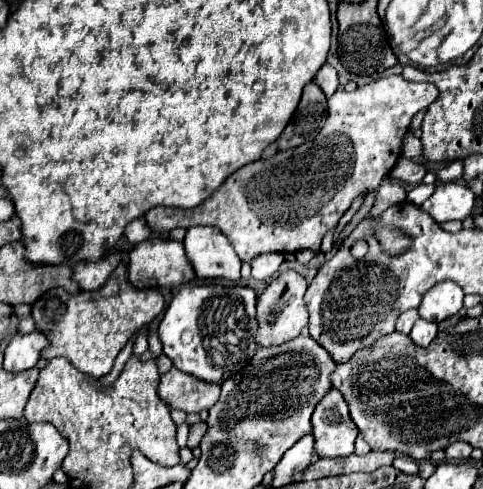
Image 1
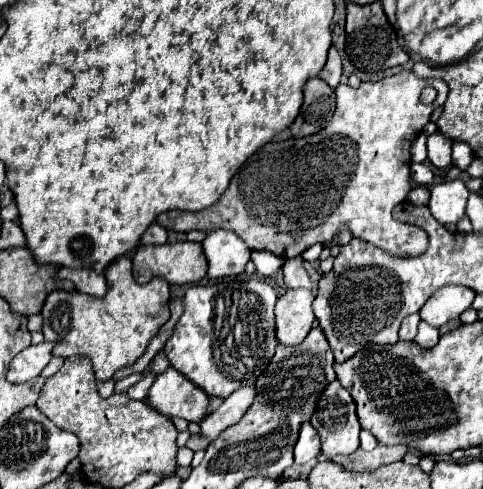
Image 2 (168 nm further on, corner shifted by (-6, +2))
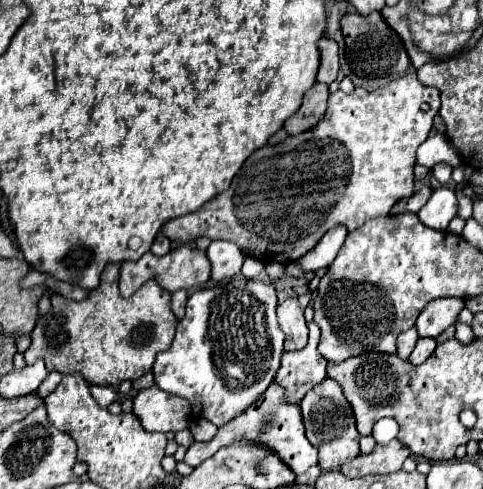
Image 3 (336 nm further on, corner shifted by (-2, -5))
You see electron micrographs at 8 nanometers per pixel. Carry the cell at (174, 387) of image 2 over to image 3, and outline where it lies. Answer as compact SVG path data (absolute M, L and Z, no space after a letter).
M157 385L141 389L133 399L133 413L147 431L179 431L189 425L191 405L179 395L171 395Z

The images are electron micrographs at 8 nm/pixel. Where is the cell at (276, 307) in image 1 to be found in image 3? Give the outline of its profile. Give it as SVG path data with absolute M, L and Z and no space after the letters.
M287 297L277 305L277 321L285 333L285 351L299 351L307 345L307 323L297 297Z

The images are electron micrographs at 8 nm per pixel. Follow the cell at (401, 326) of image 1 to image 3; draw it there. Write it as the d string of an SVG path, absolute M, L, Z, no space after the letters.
M415 327L403 331L403 333L397 337L397 355L403 357L403 359L407 359L407 357L411 355L417 339L419 339L419 335L417 335L417 329L415 329Z

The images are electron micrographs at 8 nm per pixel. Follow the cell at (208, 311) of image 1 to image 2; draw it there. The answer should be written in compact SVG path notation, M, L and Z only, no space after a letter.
M249 278L245 282L191 286L183 300L185 312L163 350L177 372L197 384L207 396L227 398L243 384L255 382L267 370L279 344L273 316L277 292L271 284Z

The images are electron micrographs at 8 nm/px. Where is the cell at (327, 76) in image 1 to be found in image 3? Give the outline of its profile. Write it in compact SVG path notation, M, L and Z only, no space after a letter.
M323 37L319 41L319 51L321 51L321 67L319 67L319 73L317 73L317 81L331 85L337 79L337 73L339 73L337 43L333 39Z

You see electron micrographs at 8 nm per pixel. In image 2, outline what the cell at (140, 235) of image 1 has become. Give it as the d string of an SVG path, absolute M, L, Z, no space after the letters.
M151 224L141 238L141 244L165 244L165 242L167 242L167 230L159 224Z

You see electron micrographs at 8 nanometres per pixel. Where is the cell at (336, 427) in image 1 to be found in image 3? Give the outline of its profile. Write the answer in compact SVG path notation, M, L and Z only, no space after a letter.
M325 379L315 385L299 403L303 413L303 425L307 431L307 439L319 449L319 467L323 471L337 469L343 463L355 459L359 453L359 433L355 429L355 417L351 405L347 403L341 387L333 379Z

